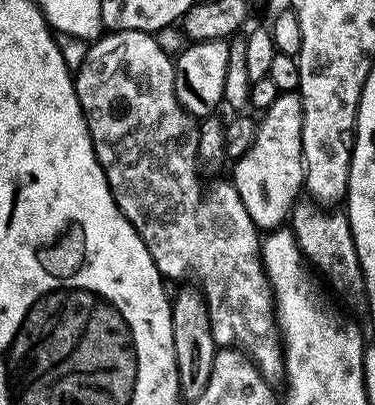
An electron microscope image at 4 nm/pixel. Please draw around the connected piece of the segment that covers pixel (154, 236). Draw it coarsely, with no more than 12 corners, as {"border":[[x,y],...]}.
{"border":[[107,31],[74,89],[116,206],[219,349],[284,380],[260,229],[202,185],[153,33]]}

